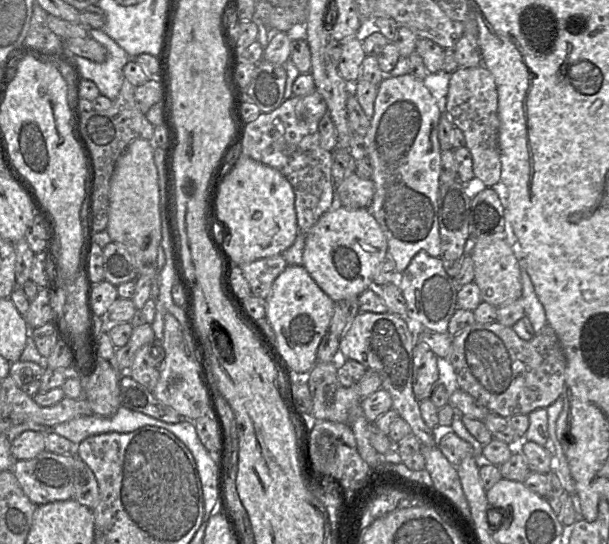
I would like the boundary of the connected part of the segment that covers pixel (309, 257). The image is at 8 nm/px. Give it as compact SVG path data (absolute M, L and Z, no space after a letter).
M336 204L305 235L303 266L333 300L359 296L373 285L376 267L388 254L386 237L368 208L347 209Z

